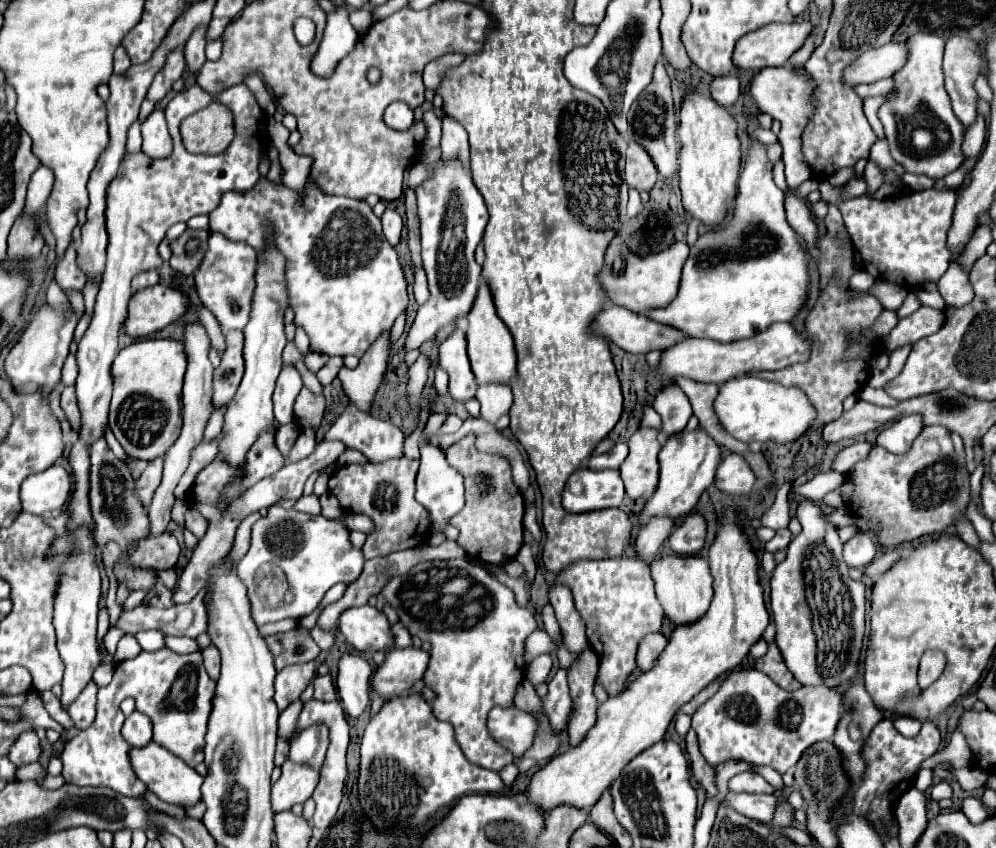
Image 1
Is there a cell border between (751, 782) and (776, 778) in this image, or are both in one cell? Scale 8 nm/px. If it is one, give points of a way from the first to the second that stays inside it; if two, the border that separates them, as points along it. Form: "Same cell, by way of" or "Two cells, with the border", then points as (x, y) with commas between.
Two cells, with the border (751, 770), (761, 775), (777, 790)

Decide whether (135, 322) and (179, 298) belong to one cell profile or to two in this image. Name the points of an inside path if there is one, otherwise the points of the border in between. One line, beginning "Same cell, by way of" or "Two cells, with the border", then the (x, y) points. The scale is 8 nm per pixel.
Same cell, by way of (155, 314)

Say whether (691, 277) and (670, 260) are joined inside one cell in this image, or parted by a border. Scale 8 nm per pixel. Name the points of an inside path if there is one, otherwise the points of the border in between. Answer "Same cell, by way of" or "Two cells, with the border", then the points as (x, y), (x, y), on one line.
Two cells, with the border (646, 314), (654, 307), (665, 307), (669, 302), (673, 301), (673, 298), (676, 298), (681, 279), (681, 270), (688, 258), (689, 248)

